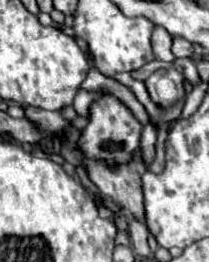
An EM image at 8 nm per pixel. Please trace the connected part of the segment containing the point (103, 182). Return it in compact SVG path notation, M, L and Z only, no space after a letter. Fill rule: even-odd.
M83 161L89 179L99 187L99 191L117 203L121 211L131 213L139 223L145 223L145 205L141 175L145 165L141 161L131 161L127 165L107 167L103 161Z

